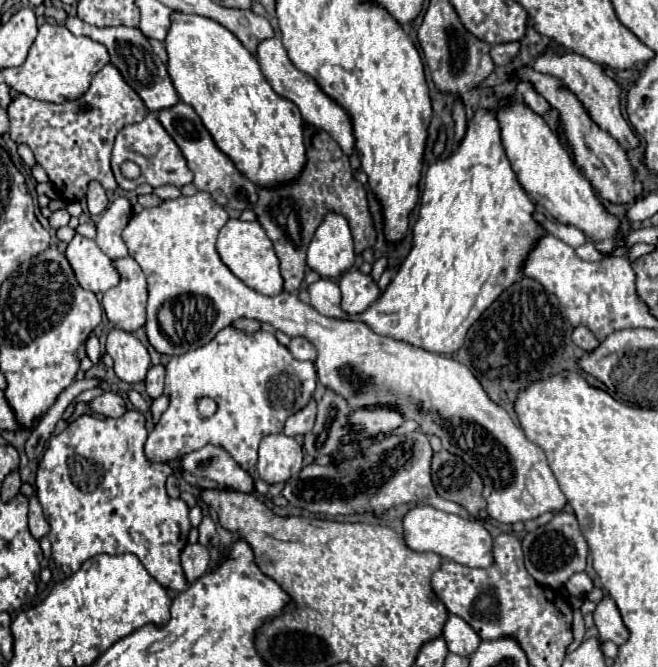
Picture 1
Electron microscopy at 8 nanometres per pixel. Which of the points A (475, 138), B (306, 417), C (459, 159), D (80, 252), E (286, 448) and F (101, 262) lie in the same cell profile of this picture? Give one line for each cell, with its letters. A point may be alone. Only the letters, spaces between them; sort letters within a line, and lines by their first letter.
A C
B
D F
E

